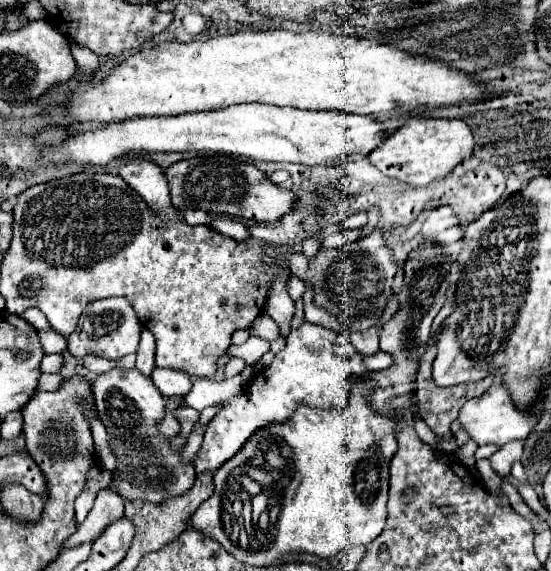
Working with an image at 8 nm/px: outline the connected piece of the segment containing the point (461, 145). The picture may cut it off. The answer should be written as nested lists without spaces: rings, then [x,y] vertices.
[[[412,116],[406,120],[404,126],[392,132],[382,142],[382,146],[372,150],[368,154],[368,160],[386,176],[398,178],[412,186],[426,186],[428,182],[452,172],[456,164],[472,156],[472,150],[474,150],[472,130],[464,120]]]

